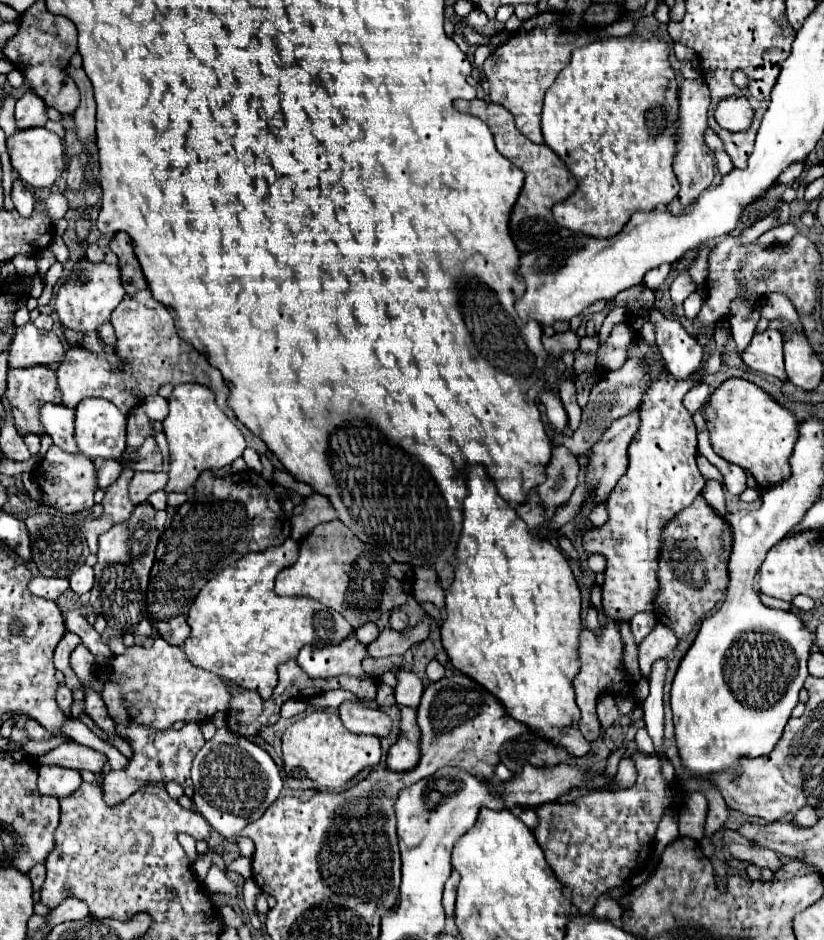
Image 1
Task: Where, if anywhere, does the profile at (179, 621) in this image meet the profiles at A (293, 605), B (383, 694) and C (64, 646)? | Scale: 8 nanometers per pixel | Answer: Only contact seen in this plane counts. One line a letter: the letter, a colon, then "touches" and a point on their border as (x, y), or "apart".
A: touches (215, 576)
B: apart
C: apart

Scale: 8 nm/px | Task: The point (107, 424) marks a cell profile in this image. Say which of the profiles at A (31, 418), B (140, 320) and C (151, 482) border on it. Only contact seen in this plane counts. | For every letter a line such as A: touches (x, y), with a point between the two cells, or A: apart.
A: apart
B: touches (105, 399)
C: apart

